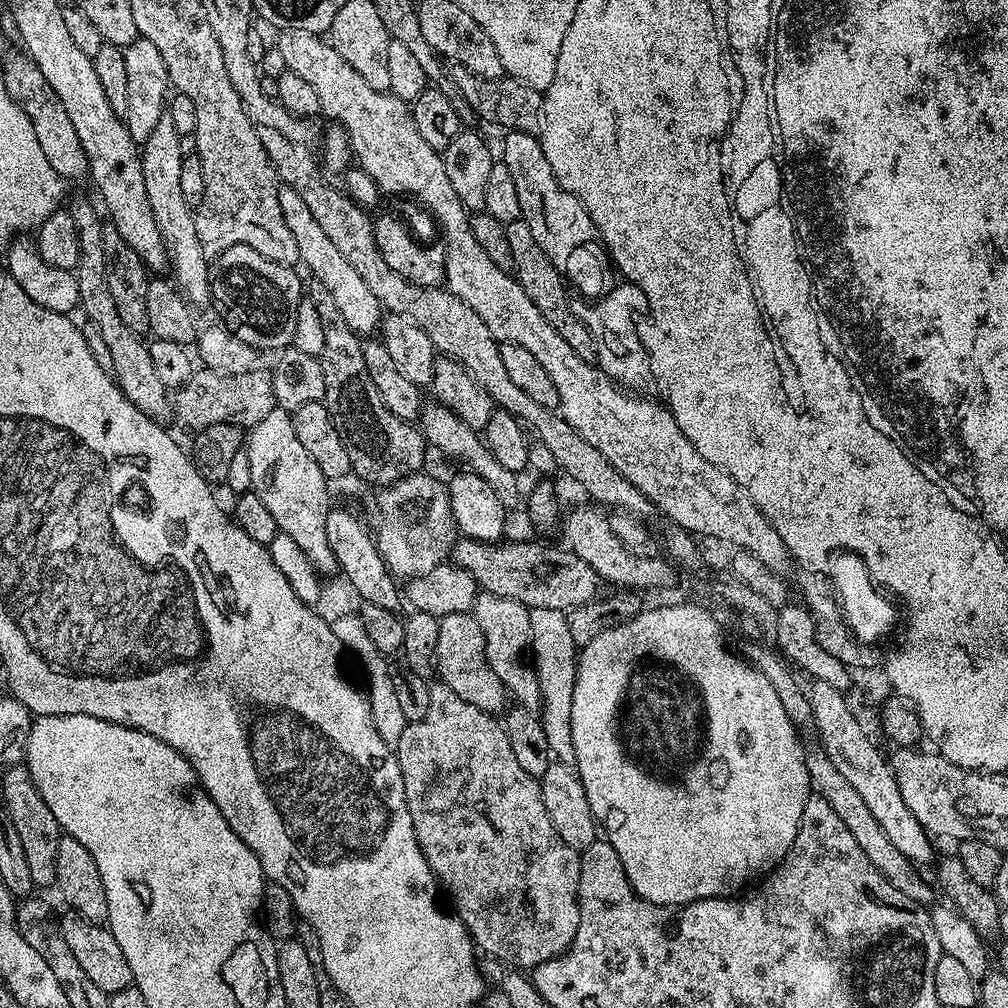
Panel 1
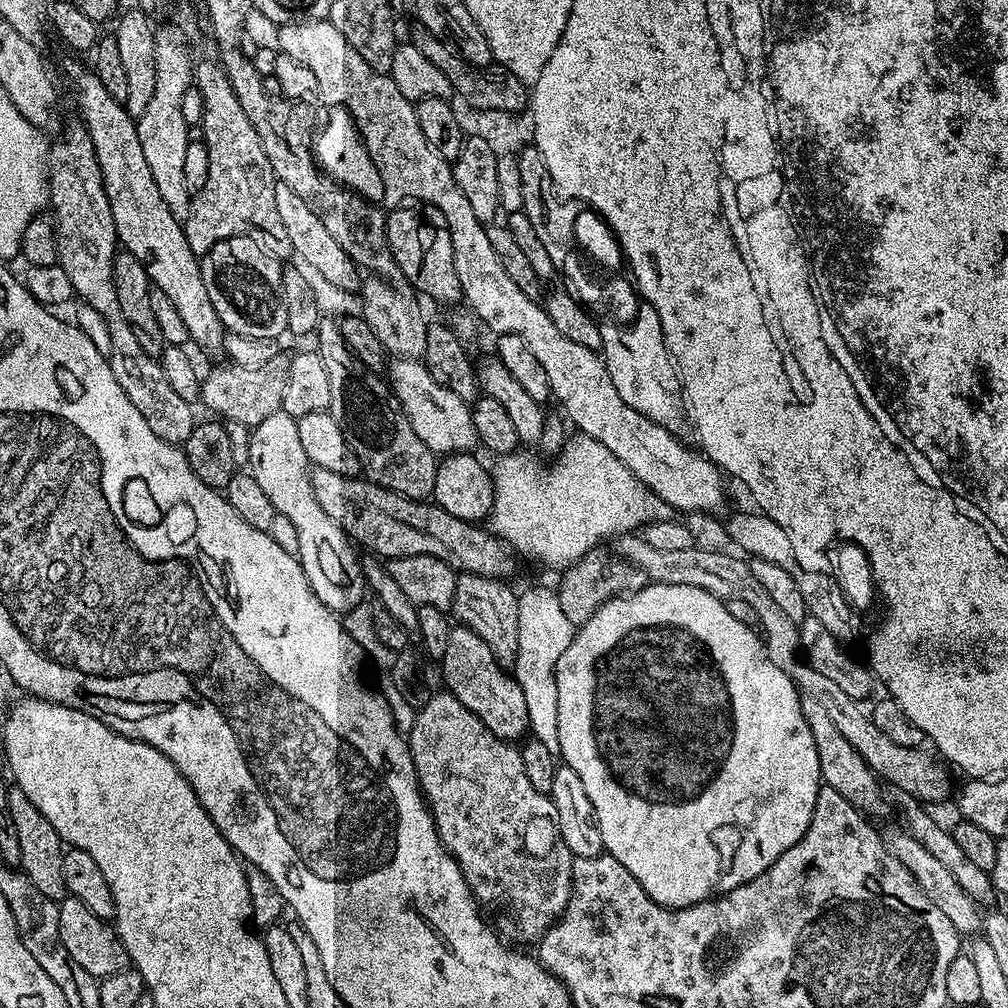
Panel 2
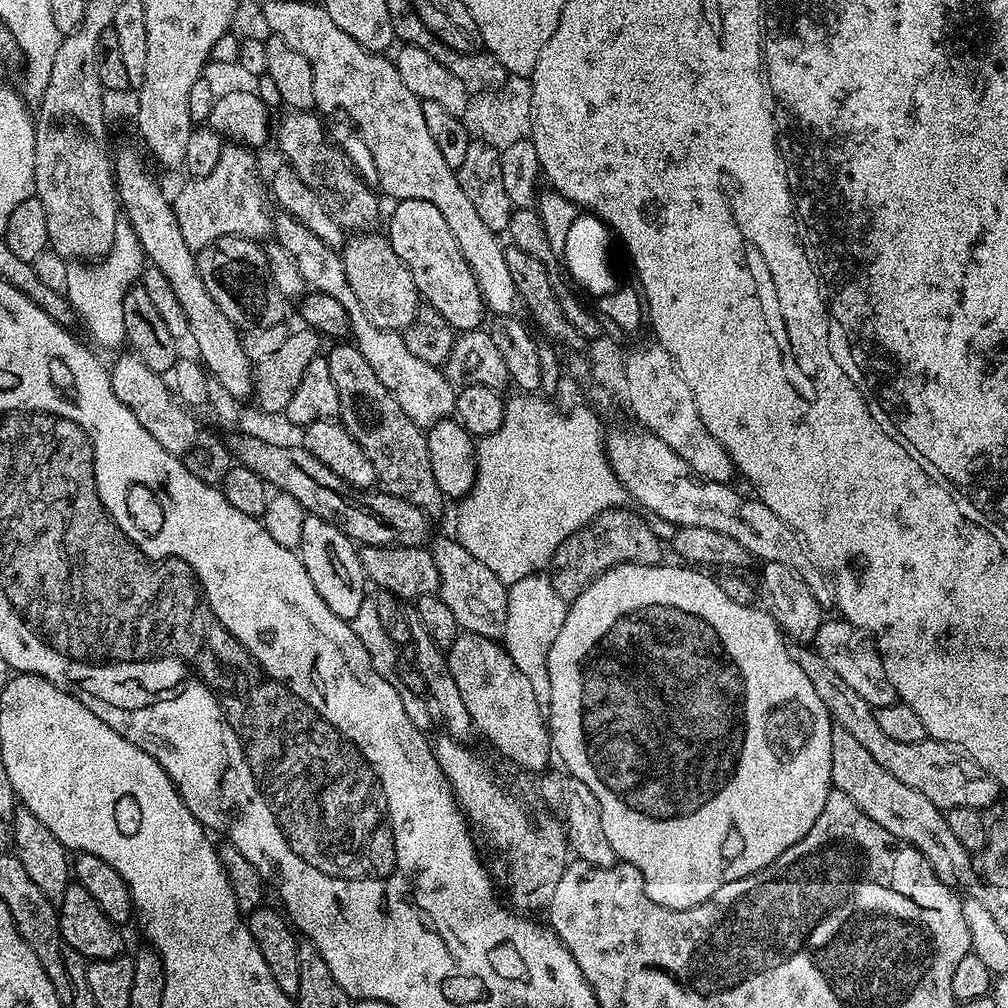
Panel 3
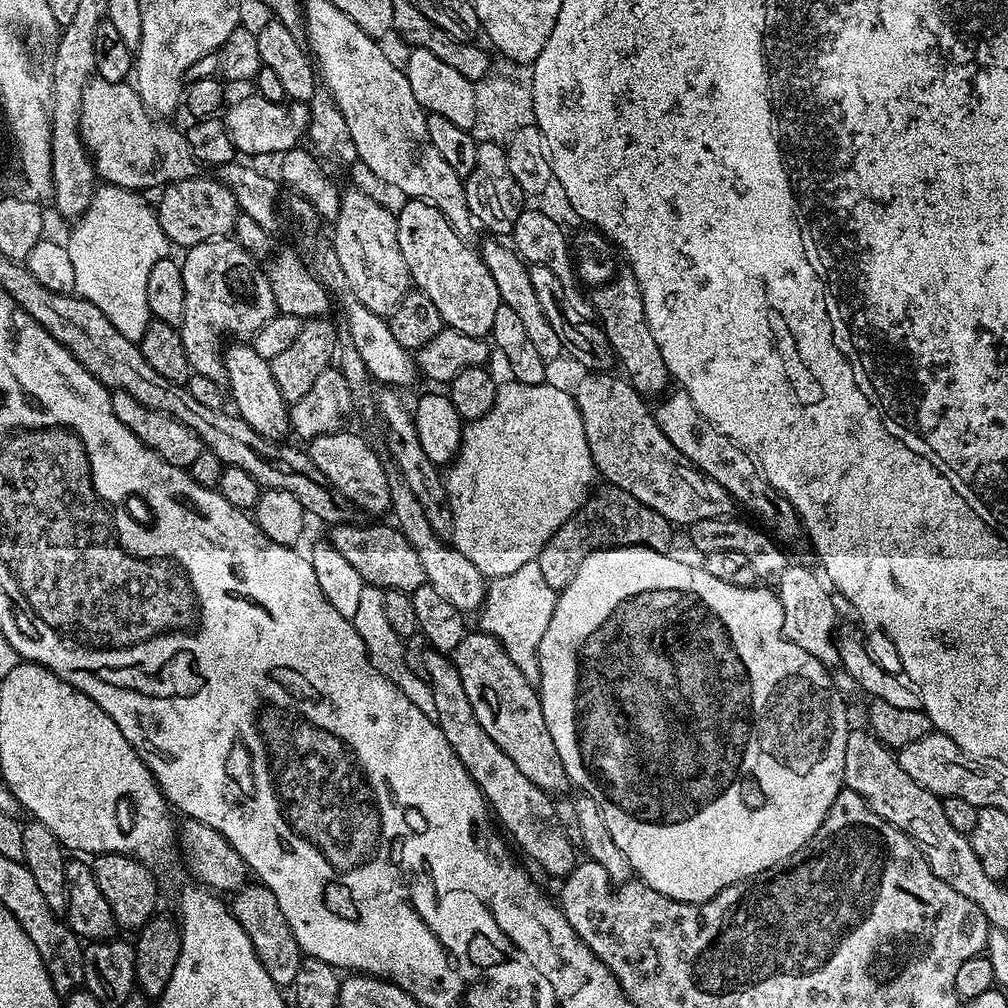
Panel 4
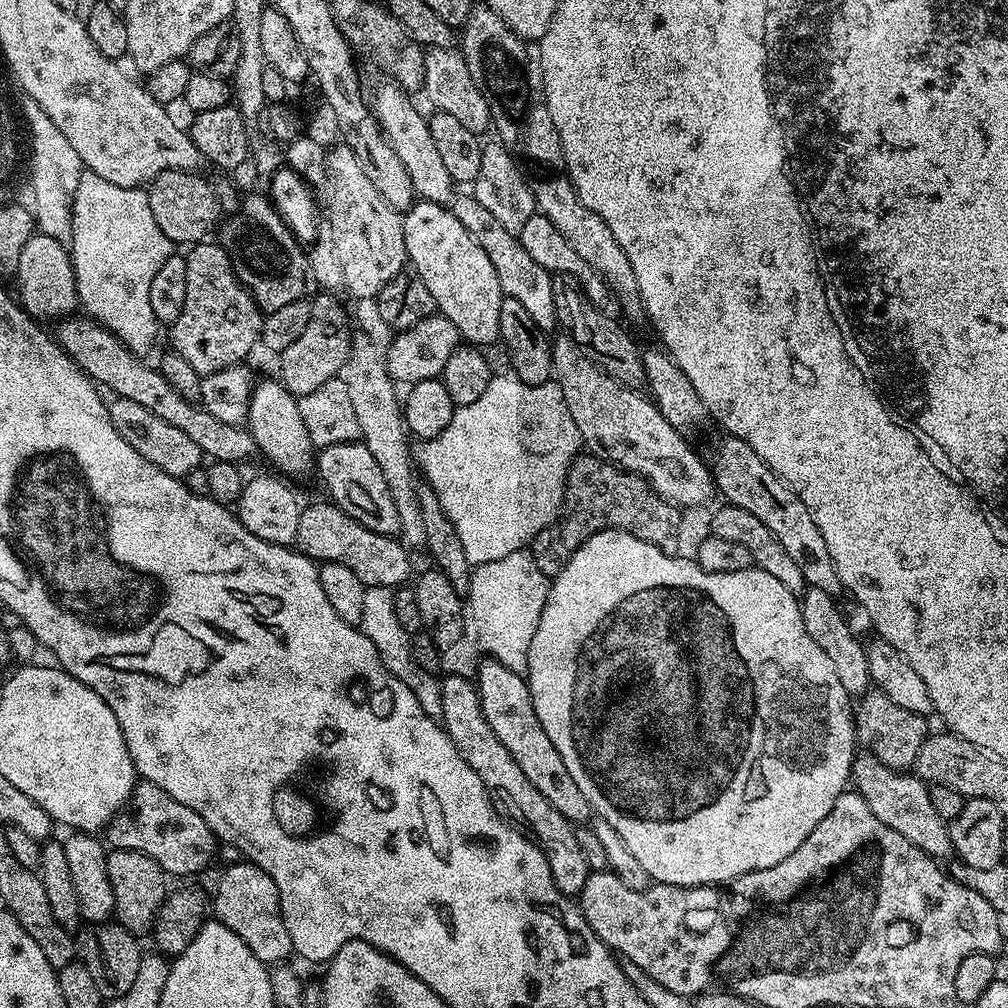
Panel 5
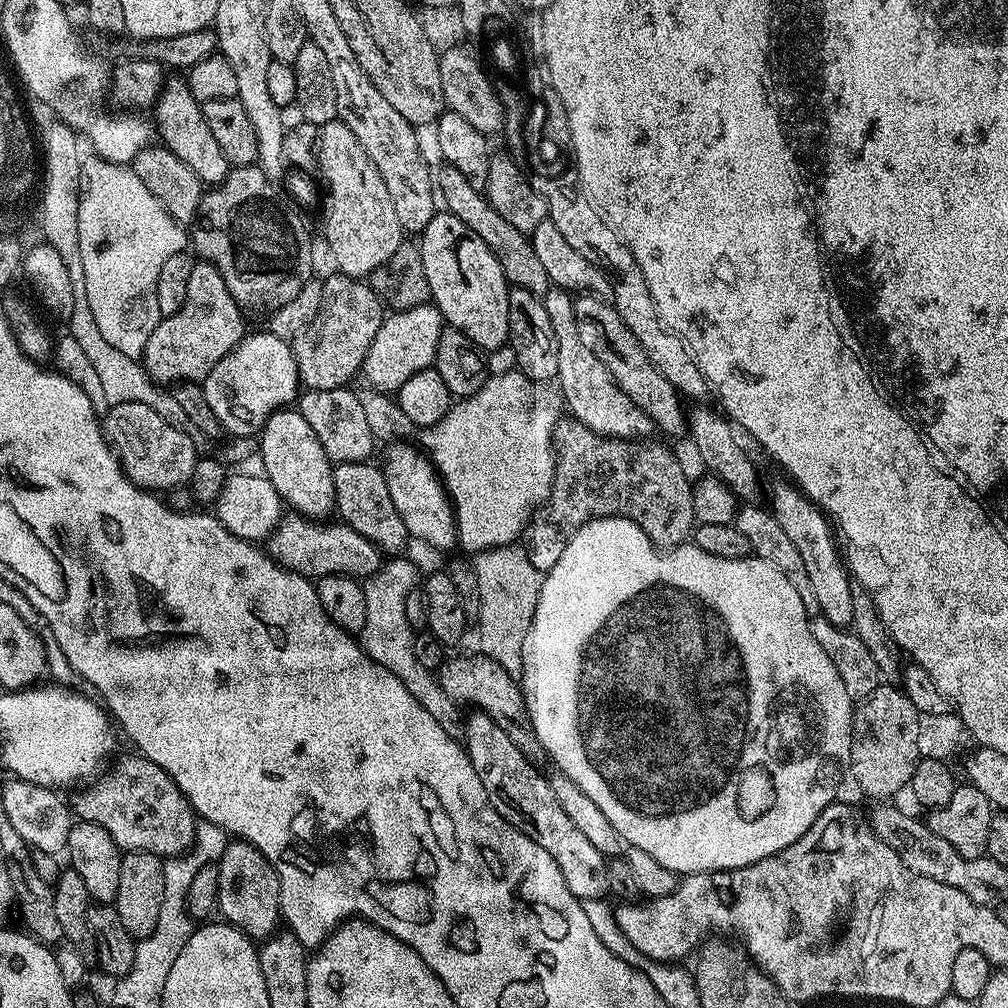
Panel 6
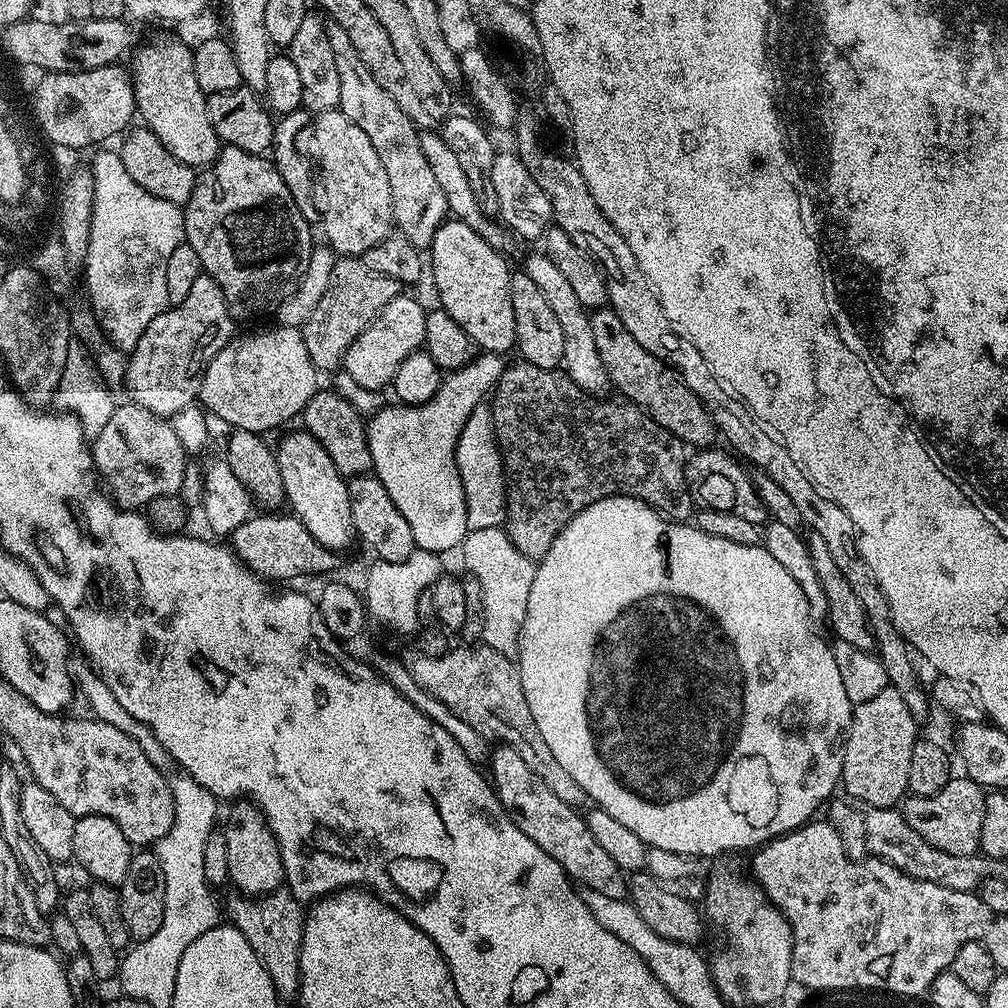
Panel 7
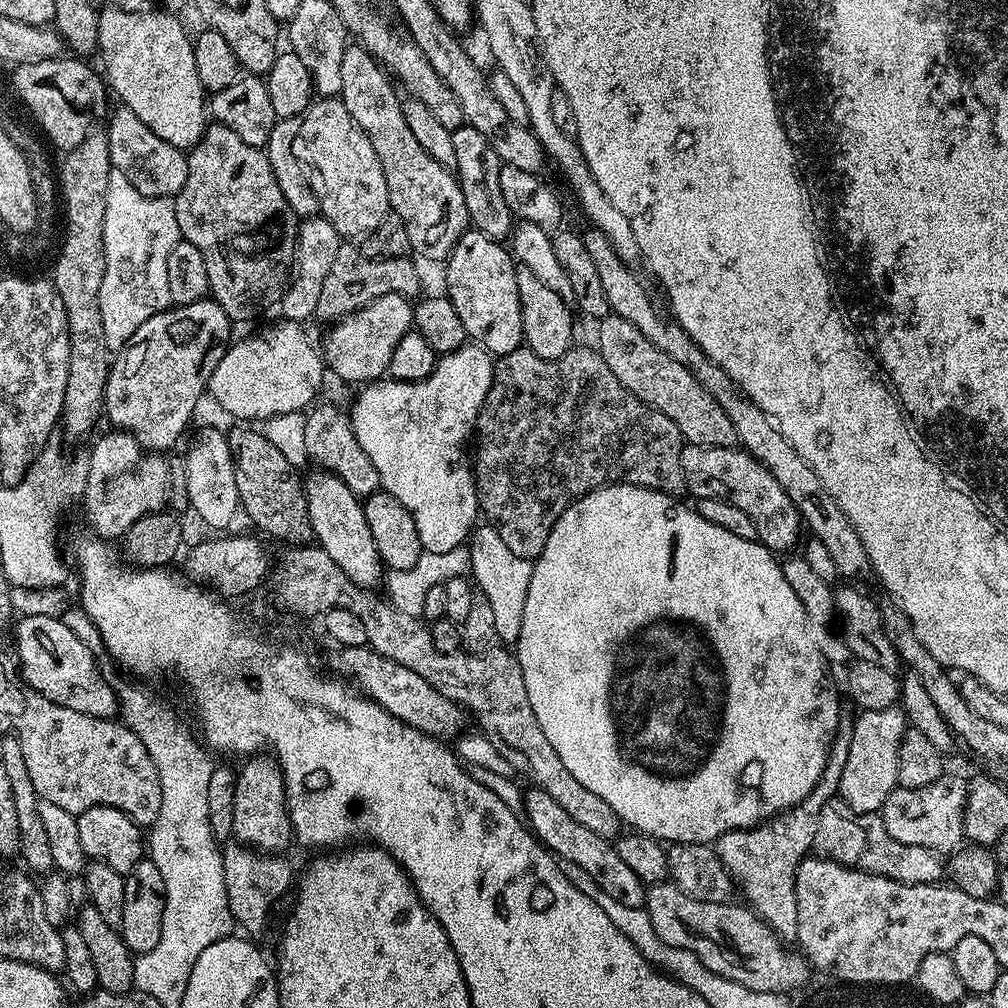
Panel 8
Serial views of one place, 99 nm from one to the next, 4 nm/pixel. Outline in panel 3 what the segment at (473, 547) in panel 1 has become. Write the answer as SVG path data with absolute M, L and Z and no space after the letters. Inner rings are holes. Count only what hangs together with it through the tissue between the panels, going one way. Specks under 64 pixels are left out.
M244 436L240 440L240 445L235 445L234 452L239 463L254 470L254 474L262 477L265 484L277 492L290 494L290 498L298 498L298 502L304 507L307 515L317 516L330 522L330 526L342 530L342 534L346 534L357 545L390 546L397 544L414 548L423 545L429 539L430 520L418 506L406 502L401 496L392 496L383 490L351 488L346 481L338 478L338 474L334 474L334 470L330 470L330 466L318 462L318 458L314 458L314 454L307 452L303 446L296 445L295 448L292 444L271 444L270 441L263 440L260 436Z

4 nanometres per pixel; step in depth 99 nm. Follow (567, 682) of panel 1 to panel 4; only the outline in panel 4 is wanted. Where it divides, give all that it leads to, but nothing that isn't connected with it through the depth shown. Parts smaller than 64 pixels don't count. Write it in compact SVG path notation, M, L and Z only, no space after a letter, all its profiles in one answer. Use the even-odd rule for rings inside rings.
M535 560L526 562L514 570L514 574L497 576L484 589L484 602L478 609L480 616L479 631L490 634L500 643L502 650L510 654L510 662L522 670L526 682L534 685L540 683L540 659L538 646L542 642L542 634L546 634L546 626L550 626L550 618L554 618L554 606L557 593L546 582Z

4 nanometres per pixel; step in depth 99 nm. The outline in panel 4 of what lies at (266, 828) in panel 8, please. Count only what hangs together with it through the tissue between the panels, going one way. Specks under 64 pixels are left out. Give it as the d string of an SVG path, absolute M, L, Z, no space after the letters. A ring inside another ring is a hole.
M249 882L240 888L230 900L232 917L246 930L250 938L250 946L254 946L254 954L258 954L258 962L266 969L266 974L274 978L274 982L281 986L291 986L300 969L302 953L290 926L278 910L278 898L259 882Z

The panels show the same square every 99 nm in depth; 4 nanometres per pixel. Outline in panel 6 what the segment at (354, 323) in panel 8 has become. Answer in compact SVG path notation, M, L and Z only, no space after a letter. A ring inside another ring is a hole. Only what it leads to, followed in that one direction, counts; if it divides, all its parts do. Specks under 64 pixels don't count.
M431 302L419 304L405 312L393 311L385 315L378 334L374 334L374 342L370 342L370 350L366 350L362 369L362 376L368 379L365 381L377 392L394 394L402 386L402 382L410 378L410 374L435 365L438 338L444 327L444 315Z

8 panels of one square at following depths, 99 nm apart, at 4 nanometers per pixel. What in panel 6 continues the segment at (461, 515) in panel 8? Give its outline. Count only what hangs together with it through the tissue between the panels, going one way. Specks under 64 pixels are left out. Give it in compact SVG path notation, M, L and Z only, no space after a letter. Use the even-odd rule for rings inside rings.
M392 442L387 445L382 467L390 498L398 506L398 514L406 522L406 530L416 539L432 548L448 548L457 543L456 513L452 511L452 502L444 490L444 484L436 474L432 461L419 447L411 448L408 442Z

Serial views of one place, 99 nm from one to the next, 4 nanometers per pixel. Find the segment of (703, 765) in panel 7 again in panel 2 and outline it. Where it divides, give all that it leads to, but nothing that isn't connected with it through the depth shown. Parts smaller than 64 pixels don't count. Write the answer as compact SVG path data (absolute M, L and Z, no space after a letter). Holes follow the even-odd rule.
M649 582L643 588L639 588L637 592L629 592L623 596L615 596L614 599L607 600L586 623L575 629L570 646L566 646L562 658L558 658L556 681L558 682L559 759L570 770L574 770L574 774L578 774L578 778L582 778L582 787L586 789L586 798L590 798L590 802L596 811L598 826L602 830L604 852L618 858L618 862L622 862L622 866L626 866L626 870L630 870L630 874L634 874L634 878L638 878L642 890L646 890L648 897L664 908L685 908L691 904L701 904L702 901L709 899L713 893L723 894L750 882L754 878L758 878L758 874L762 874L771 864L778 862L778 858L782 858L782 854L786 854L786 850L790 850L790 846L794 846L794 842L798 842L804 837L810 826L810 818L814 814L814 802L818 802L818 790L822 787L820 767L818 766L818 746L814 742L814 734L806 722L804 711L800 705L802 693L787 674L778 670L778 666L774 666L774 662L768 657L768 650L765 647L761 633L751 623L749 623L750 625L743 624L740 620L743 619L733 612L725 601L718 599L714 594L710 594L698 586Z

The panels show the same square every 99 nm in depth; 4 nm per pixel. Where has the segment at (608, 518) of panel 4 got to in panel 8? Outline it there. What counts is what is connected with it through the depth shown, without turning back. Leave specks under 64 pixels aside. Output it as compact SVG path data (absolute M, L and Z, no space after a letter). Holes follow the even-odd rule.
M526 346L515 348L510 354L495 357L494 360L494 378L490 382L490 390L486 394L486 402L480 407L480 413L476 419L474 429L474 475L476 478L476 499L478 501L479 511L482 513L491 527L502 534L502 542L506 542L506 547L518 554L518 558L526 558L535 562L542 554L546 546L546 538L550 538L550 530L554 522L565 512L570 505L578 499L579 496L585 496L596 488L601 488L604 484L633 484L643 488L653 488L659 492L665 492L667 496L679 497L680 491L685 491L686 485L684 475L682 474L682 454L686 441L684 435L658 410L654 410L650 405L644 404L618 378L614 378L610 366L600 357L599 351L595 347L579 348L573 346L569 348L566 354L562 354L560 360L547 360L538 358Z

